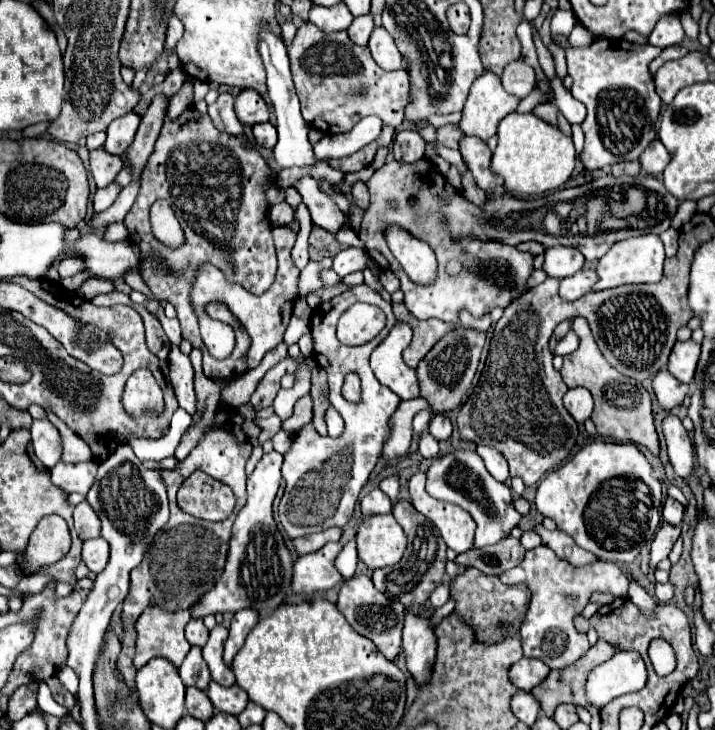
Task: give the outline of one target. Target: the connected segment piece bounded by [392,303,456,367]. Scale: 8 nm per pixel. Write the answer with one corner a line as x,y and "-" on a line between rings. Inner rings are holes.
392,303
392,309
394,309
394,317
398,321
408,323
414,331
414,339
408,345
408,349
404,351
404,361
408,367
416,367
420,363
420,359
424,359
424,355
438,343
438,339
442,339
448,331
456,329
454,323
444,323
440,319
420,321
406,311
404,303

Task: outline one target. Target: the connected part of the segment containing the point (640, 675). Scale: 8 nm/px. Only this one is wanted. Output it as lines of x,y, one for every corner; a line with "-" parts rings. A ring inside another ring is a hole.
616,651
606,663
598,665
586,681
586,695
588,701
592,703
592,707
596,707
598,711
608,705
612,699
626,695
626,693
634,693
640,691
646,685
646,667
642,657
636,651

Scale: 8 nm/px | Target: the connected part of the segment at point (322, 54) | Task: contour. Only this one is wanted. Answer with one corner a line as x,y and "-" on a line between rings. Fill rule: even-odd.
304,23
292,47
288,49
296,93
302,105
302,117
310,127
326,133
348,133
362,117
378,115
384,125
398,129
404,121
404,107
408,105
408,73
380,69
368,47
350,41
346,31
324,33
312,23

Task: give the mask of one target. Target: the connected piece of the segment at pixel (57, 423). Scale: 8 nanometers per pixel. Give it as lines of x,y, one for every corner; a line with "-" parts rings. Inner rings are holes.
48,411
48,417
54,423
54,427
60,431
60,439
62,439
62,457
60,457
60,461
62,463
84,463
84,461
90,461
92,459
90,447
72,429
68,429
58,417
54,417
50,411

